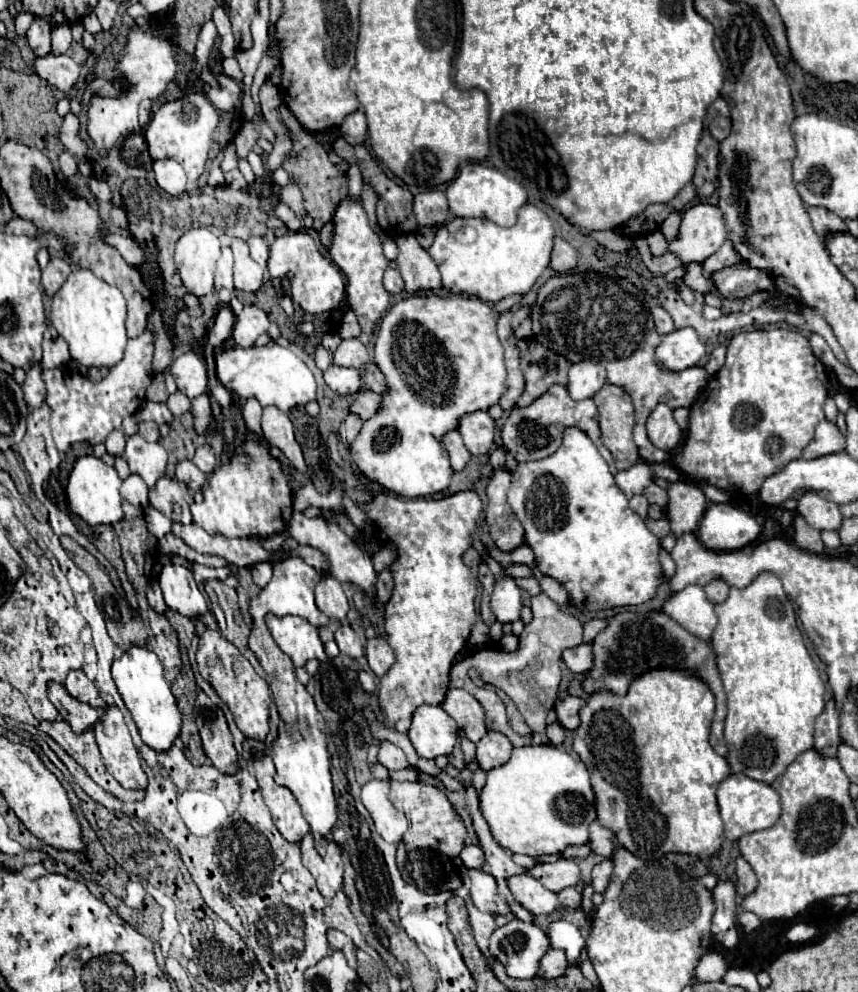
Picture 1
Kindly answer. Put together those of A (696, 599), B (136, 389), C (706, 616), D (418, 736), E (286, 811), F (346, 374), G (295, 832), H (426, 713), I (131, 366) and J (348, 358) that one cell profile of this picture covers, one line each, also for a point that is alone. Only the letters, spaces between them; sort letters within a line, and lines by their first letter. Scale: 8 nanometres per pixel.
A C
B I
D H
E G
F
J

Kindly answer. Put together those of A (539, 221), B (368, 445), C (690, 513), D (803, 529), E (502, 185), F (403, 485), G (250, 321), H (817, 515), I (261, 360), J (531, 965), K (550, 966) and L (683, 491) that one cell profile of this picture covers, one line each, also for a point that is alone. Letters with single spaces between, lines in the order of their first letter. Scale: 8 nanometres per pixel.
A
B F
C L
D
E
G
H
I
J
K

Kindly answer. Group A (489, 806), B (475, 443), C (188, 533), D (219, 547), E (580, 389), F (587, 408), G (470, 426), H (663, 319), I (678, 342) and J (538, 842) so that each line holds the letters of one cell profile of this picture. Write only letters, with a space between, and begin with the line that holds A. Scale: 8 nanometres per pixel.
A J
B G
C D
E
F
H
I

